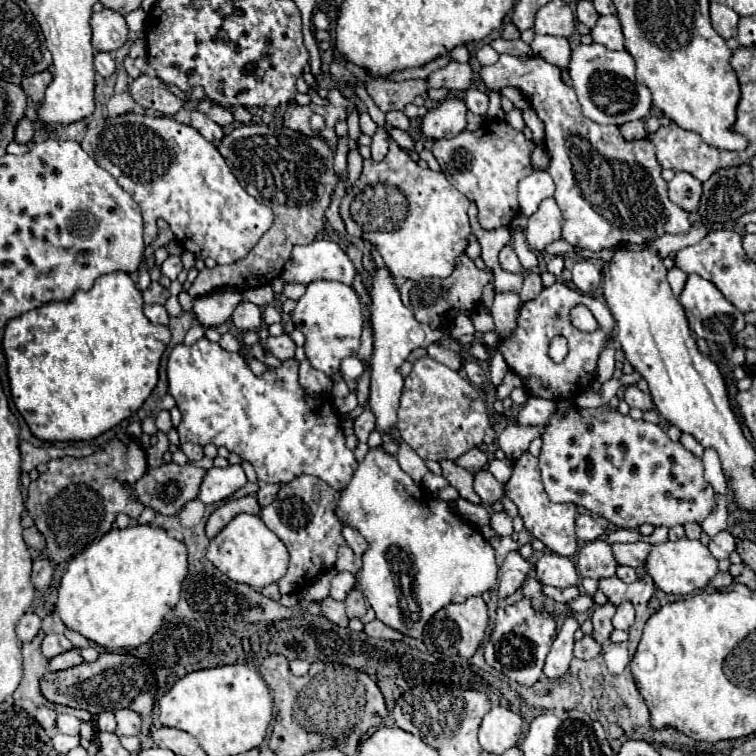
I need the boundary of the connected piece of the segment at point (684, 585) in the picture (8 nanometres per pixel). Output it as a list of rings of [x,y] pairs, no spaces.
[[[683,537],[677,541],[665,541],[653,545],[645,561],[645,571],[653,579],[655,587],[659,587],[663,593],[689,595],[697,589],[703,589],[719,569],[717,569],[717,559],[709,553],[709,549],[701,541]]]

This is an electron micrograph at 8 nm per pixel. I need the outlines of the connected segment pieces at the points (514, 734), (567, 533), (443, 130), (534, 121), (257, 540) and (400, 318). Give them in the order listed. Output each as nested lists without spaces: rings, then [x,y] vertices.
[[[495,705],[481,721],[479,743],[485,751],[501,755],[509,747],[517,745],[521,737],[523,719],[507,707]]]
[[[525,451],[519,459],[513,461],[513,475],[505,483],[505,497],[509,497],[517,509],[519,515],[525,521],[525,529],[539,539],[547,549],[551,549],[557,555],[563,557],[573,557],[577,553],[577,537],[575,537],[575,515],[577,515],[577,505],[573,503],[553,503],[541,481],[539,473],[539,461],[533,457],[529,451]]]
[[[445,99],[439,107],[431,109],[423,117],[421,135],[429,139],[451,139],[465,129],[467,125],[465,113],[467,113],[467,107],[463,101]]]
[[[531,107],[523,111],[523,121],[525,121],[525,125],[533,131],[533,139],[535,139],[535,143],[541,145],[541,143],[543,143],[543,121],[539,121],[537,113],[535,113]]]
[[[239,513],[231,523],[227,523],[209,541],[207,559],[221,573],[225,573],[227,577],[231,577],[231,581],[247,583],[253,589],[261,589],[265,585],[277,583],[285,575],[287,563],[289,563],[289,553],[287,553],[285,545],[281,543],[281,539],[275,533],[271,533],[257,515]]]
[[[377,269],[373,277],[371,287],[371,325],[375,331],[375,349],[371,357],[371,397],[369,397],[369,409],[375,413],[375,431],[391,433],[397,425],[397,409],[399,409],[399,397],[403,391],[403,377],[399,373],[401,363],[409,357],[411,351],[419,347],[427,347],[431,343],[437,343],[445,337],[449,337],[447,329],[431,329],[429,325],[419,323],[413,313],[403,305],[397,287],[393,285],[393,279],[387,269]]]

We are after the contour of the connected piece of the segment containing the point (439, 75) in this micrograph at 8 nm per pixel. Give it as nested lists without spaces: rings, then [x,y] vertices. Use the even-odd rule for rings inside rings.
[[[451,61],[447,67],[433,71],[427,77],[427,83],[431,89],[447,87],[451,91],[465,91],[471,83],[471,67],[469,67],[469,63]]]

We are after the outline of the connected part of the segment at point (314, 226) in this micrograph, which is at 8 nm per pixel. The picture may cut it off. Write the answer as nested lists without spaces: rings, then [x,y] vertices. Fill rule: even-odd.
[[[241,125],[225,135],[217,149],[233,175],[239,181],[245,181],[245,191],[251,197],[261,197],[261,201],[271,207],[275,221],[245,259],[199,271],[197,281],[189,289],[193,297],[203,297],[221,287],[247,291],[273,283],[281,275],[285,261],[291,257],[291,249],[295,245],[311,243],[321,231],[323,213],[331,203],[331,193],[337,183],[333,149],[323,137],[307,137],[299,131],[275,125]]]

